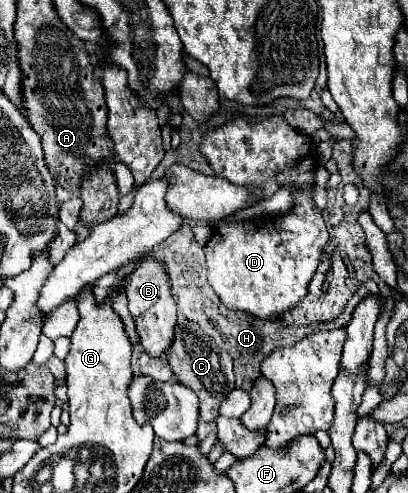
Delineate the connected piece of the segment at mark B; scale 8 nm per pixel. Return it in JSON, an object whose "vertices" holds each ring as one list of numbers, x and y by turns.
{"vertices":[[144,258,144,262,140,262,140,266,132,272,132,278,128,278,126,282,126,296,128,310,136,322,144,352,152,358,164,358,172,346,174,334,174,296,170,290,170,278,166,268,152,258]]}

